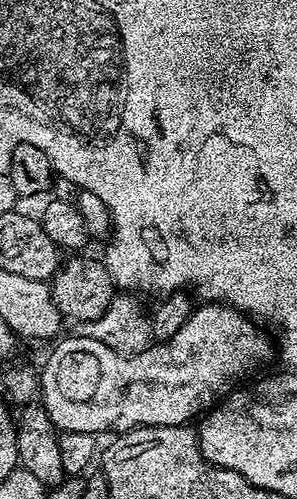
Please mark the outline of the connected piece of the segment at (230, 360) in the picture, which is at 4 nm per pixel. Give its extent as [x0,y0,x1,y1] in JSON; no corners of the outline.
[40,303,274,435]

